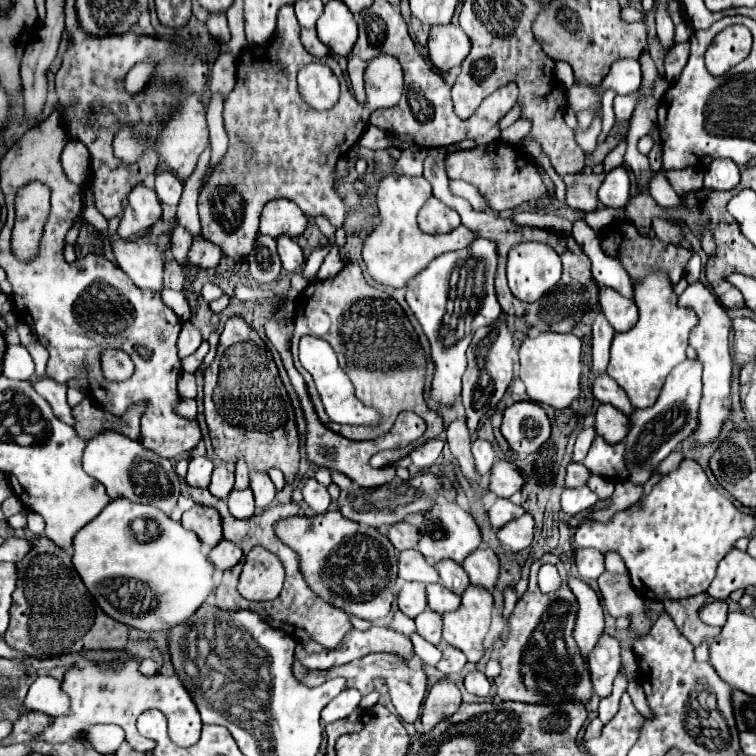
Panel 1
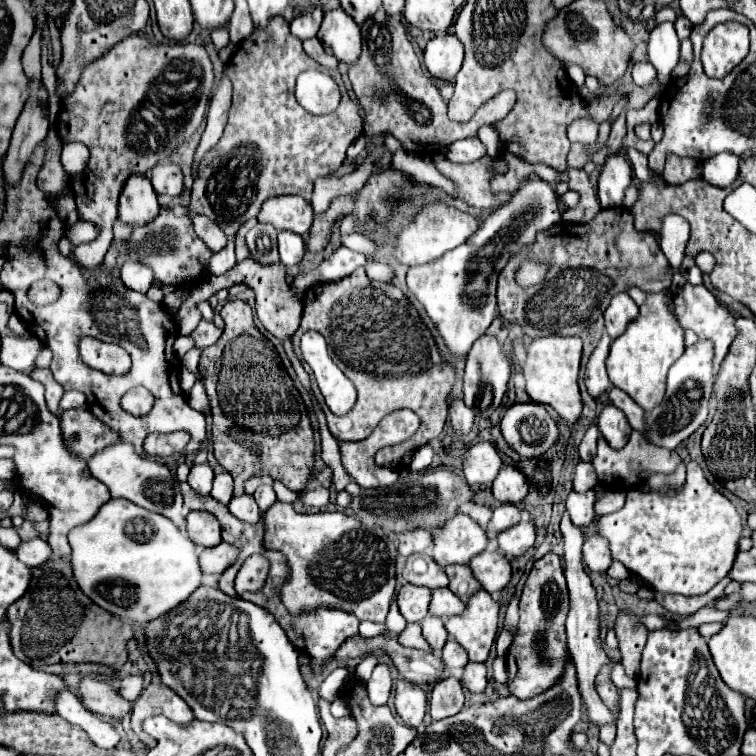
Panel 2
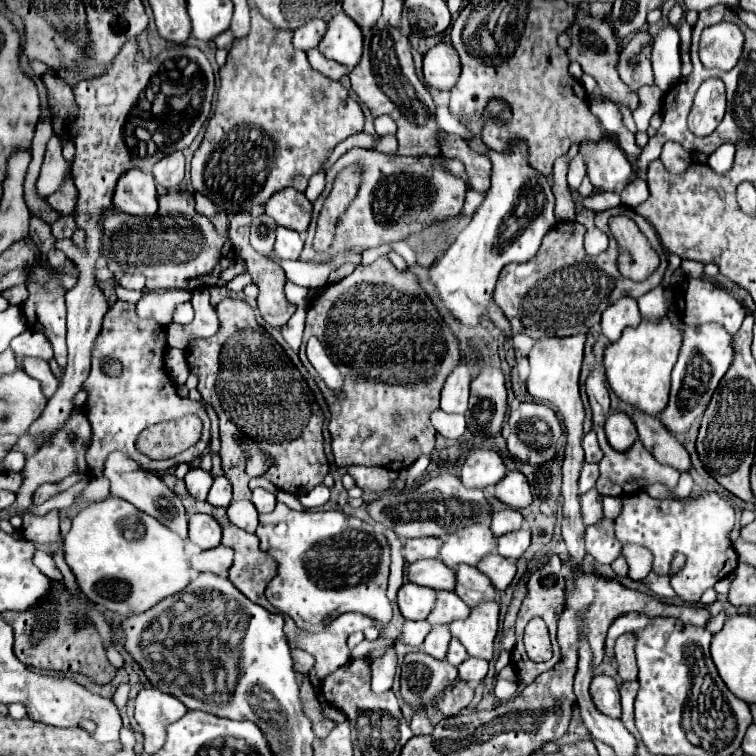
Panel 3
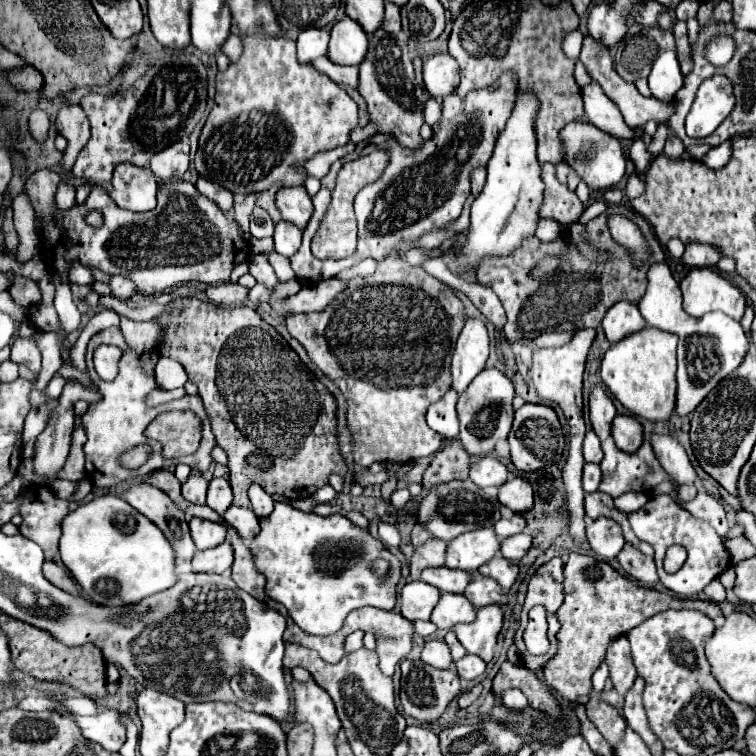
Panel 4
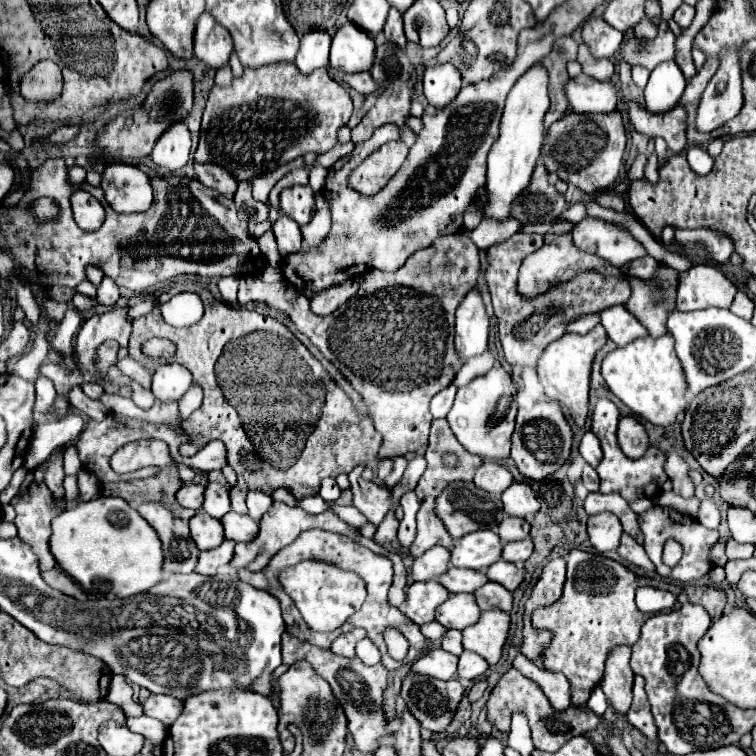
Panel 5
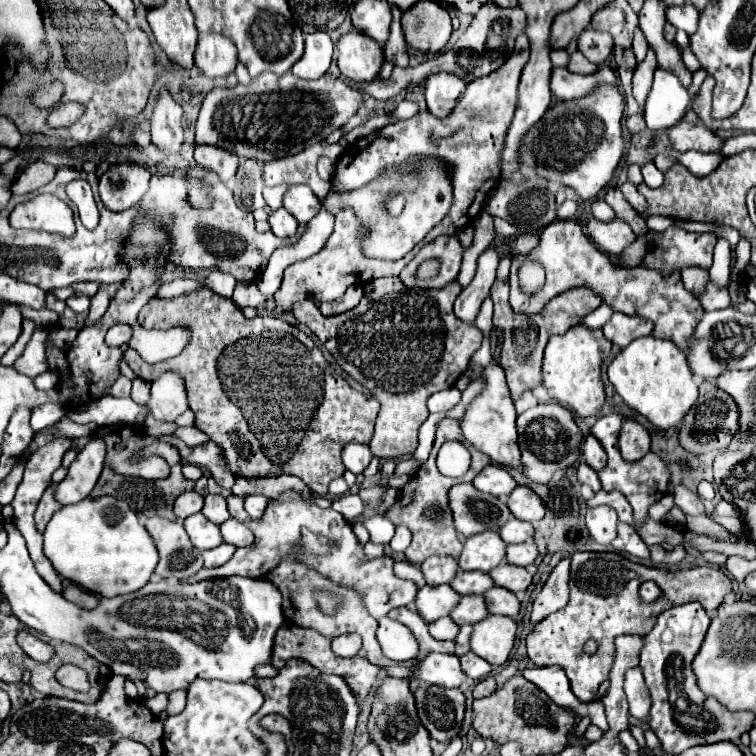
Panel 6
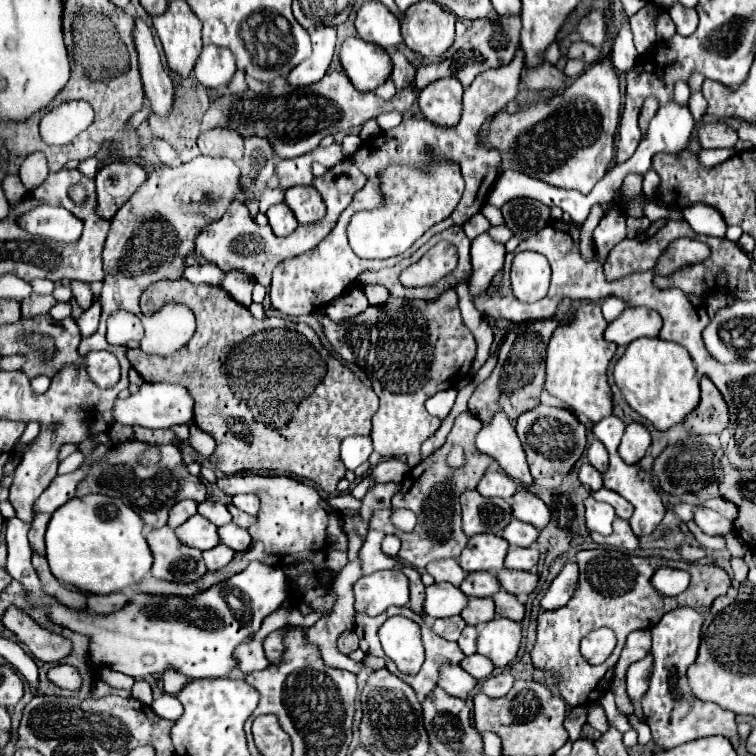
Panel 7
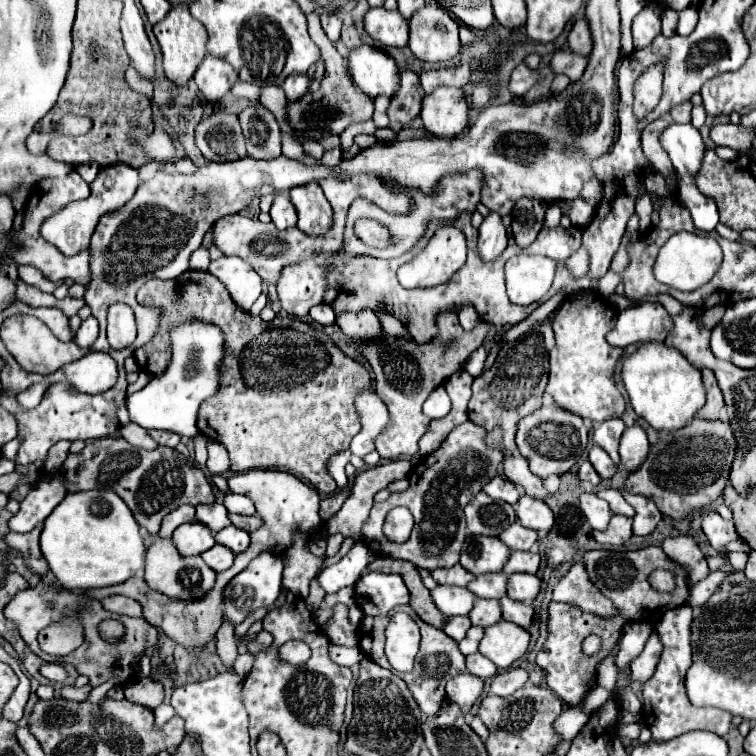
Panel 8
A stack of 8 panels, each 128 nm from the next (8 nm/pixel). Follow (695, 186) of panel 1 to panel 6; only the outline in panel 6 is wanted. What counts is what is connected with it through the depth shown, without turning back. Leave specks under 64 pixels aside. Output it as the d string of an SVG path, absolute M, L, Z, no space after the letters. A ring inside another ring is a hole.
M574 52L570 56L570 66L568 68L572 72L576 72L576 74L592 74L592 72L596 72L600 68L600 64L592 64L582 56L582 52ZM692 110L684 114L684 120L680 120L680 124L668 128L666 134L672 142L672 148L678 152L686 152L686 150L716 152L722 146L722 140L714 132L706 130Z

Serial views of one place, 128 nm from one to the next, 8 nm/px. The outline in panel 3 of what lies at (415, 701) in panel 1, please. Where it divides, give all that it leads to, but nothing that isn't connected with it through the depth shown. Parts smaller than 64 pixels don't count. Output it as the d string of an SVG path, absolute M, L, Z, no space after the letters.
M420 706L416 708L414 716L412 716L412 722L410 722L410 728L414 734L430 734L432 732L432 724L428 720L428 710L426 706Z

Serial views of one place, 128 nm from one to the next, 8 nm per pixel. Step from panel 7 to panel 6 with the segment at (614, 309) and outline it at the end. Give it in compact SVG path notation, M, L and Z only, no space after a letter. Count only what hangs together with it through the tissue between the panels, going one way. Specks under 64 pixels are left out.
M602 304L600 308L596 308L594 312L590 312L584 320L582 320L582 324L586 326L586 328L592 328L592 330L596 330L596 328L602 328L602 324L612 316L612 308L608 306L608 304Z

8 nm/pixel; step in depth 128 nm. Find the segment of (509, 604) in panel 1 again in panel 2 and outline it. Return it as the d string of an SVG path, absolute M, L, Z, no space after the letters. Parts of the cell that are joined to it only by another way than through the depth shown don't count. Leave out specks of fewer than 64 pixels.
M504 626L504 628L502 628L502 632L500 632L500 636L498 636L496 639L497 656L504 658L511 643L512 643L512 630L510 630L508 626Z

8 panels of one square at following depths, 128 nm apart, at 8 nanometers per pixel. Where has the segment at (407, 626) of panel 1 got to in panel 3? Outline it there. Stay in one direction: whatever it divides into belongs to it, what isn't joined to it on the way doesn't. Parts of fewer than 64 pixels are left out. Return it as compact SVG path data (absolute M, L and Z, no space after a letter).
M384 530L388 544L392 548L392 568L390 568L390 586L388 586L388 600L396 604L396 592L404 584L404 558L402 558L402 544L392 530Z

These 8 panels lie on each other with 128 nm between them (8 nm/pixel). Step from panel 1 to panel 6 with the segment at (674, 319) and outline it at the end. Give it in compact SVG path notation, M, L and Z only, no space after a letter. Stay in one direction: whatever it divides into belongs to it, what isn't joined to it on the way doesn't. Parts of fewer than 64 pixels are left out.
M654 336L638 338L620 350L608 366L608 380L632 410L646 416L660 430L678 426L698 398L698 386L692 380L686 354L670 340L658 340Z

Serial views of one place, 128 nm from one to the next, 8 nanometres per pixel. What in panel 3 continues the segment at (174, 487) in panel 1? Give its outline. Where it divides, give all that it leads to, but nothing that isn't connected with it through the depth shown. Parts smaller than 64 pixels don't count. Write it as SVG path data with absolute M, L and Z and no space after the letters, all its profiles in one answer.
M120 450L112 452L106 458L104 476L110 480L110 494L112 496L118 496L118 498L134 504L138 510L154 516L156 520L160 520L162 524L172 528L176 534L180 534L184 540L188 540L188 520L186 520L184 506L182 506L180 498L164 484L164 480L160 476L156 476L156 474L152 474L148 470L142 470L138 462L130 460Z

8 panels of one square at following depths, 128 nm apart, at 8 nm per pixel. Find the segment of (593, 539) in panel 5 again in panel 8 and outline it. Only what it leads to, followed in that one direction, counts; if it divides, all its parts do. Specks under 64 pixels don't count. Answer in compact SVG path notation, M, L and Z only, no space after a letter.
M594 492L590 494L582 494L580 496L580 508L584 512L584 516L588 518L590 526L594 530L606 530L608 528L608 522L612 518L612 510L608 508L608 502L606 500L600 500Z

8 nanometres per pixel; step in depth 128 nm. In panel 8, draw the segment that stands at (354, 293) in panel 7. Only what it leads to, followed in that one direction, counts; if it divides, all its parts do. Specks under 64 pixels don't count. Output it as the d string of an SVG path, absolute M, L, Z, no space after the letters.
M364 308L360 312L338 312L336 324L346 336L356 338L356 340L370 340L370 338L380 336L382 332L380 322L370 308Z

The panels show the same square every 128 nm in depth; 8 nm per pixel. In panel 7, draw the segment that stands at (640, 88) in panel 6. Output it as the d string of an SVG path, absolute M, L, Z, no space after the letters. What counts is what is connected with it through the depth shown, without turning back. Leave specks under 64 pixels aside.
M648 96L648 98L644 100L644 104L642 104L642 110L640 110L640 130L642 130L642 134L646 134L648 122L650 122L650 118L656 114L656 110L658 110L656 98L654 98L654 96Z

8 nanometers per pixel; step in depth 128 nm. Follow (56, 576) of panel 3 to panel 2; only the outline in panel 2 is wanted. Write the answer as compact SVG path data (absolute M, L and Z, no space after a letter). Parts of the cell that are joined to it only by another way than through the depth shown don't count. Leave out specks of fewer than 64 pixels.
M34 538L34 540L28 540L28 542L20 542L20 546L14 552L16 552L16 558L22 560L30 568L44 564L48 560L48 556L52 556L52 550L50 550L48 542L40 540L40 538Z

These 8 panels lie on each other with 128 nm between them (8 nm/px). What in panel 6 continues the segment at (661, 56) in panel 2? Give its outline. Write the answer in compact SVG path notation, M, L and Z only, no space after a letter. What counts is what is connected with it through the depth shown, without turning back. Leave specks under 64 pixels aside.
M656 68L650 94L644 104L644 120L652 132L664 132L674 126L688 110L690 94L678 76L666 68Z

